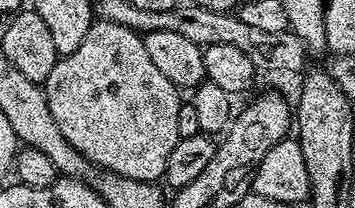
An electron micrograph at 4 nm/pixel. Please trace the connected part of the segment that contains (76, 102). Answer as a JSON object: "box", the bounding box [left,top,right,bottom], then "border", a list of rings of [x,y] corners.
{"box":[44,18,184,183],"border":[[[99,18],[90,27],[88,37],[76,53],[60,57],[52,65],[44,84],[48,109],[52,109],[52,118],[60,125],[60,133],[95,167],[111,171],[120,177],[153,183],[161,180],[166,173],[168,156],[176,146],[178,130],[176,116],[179,115],[184,99],[180,97],[179,88],[174,86],[160,69],[148,57],[144,49],[144,38],[139,32],[122,25]]]}

